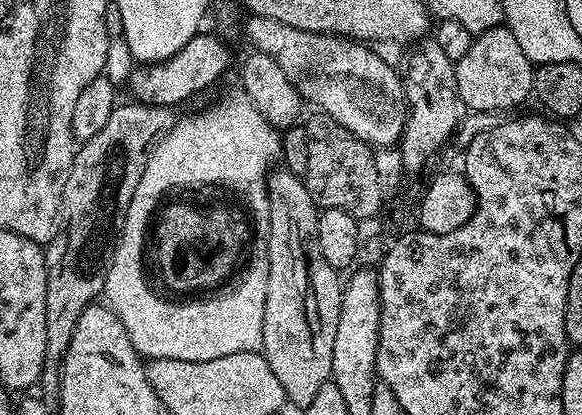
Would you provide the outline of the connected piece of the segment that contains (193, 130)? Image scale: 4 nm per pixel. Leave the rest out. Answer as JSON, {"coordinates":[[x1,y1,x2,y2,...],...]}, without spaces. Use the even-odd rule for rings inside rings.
{"coordinates":[[226,98,199,114,179,117,174,127,156,144,152,156,148,156,144,176,140,176,140,184,136,184,132,200,128,200,128,212,110,258,104,291,105,305,116,312,120,324,124,324,124,332,128,332,128,340,132,340,136,352,143,359,220,360,220,356,232,356,232,352,261,351,264,300,268,300,266,179,275,165,274,158,276,162,279,154,279,131,270,126,254,106],[177,186,233,188,244,199,252,215,254,231,252,249,248,254,250,267,242,279,237,279,238,294,218,294,215,298,202,298,199,302,169,302,154,294,153,288,146,283,146,270,142,267,146,225,158,201]]}

